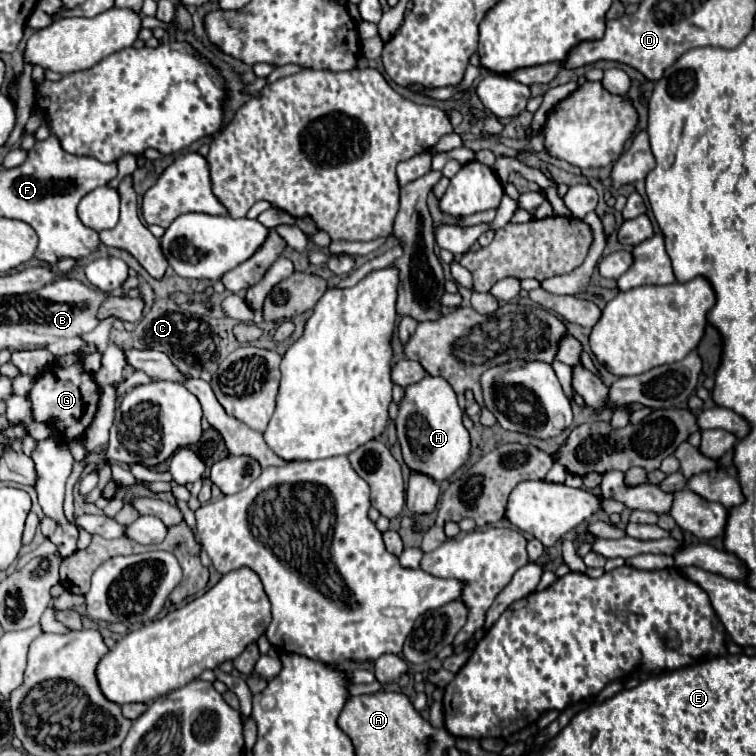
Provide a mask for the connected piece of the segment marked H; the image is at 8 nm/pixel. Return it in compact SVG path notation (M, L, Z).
M426 376L406 388L396 418L396 430L406 466L434 482L448 480L470 458L470 434L462 424L462 410L456 402L456 394L444 378Z

